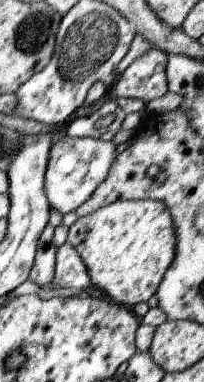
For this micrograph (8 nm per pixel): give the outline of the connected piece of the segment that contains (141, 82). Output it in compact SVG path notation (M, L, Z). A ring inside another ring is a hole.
M154 46L135 59L111 86L118 98L149 101L162 97L167 91L165 67L168 54Z

